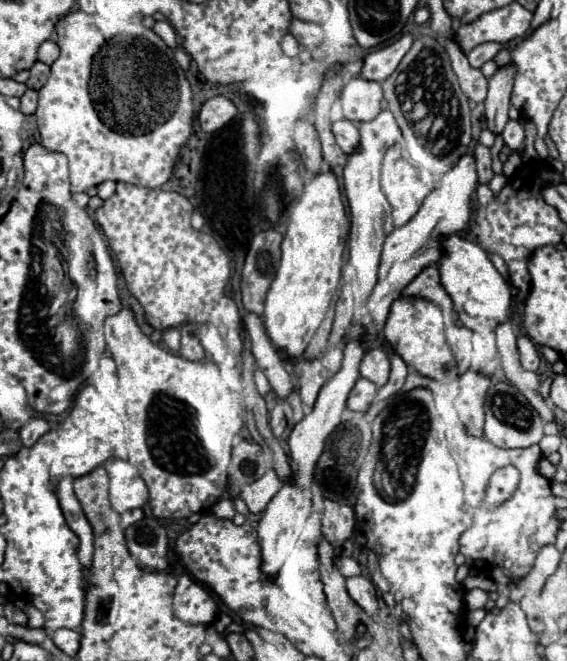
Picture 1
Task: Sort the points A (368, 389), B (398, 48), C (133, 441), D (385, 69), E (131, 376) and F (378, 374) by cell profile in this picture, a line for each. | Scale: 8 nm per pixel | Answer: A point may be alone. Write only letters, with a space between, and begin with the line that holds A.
A
B D
C E
F

